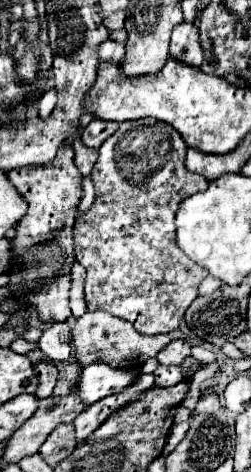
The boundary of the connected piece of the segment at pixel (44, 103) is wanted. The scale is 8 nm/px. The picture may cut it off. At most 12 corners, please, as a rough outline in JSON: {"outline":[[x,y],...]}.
{"outline":[[46,90],[40,100],[40,118],[48,118],[56,106],[58,90]]}

